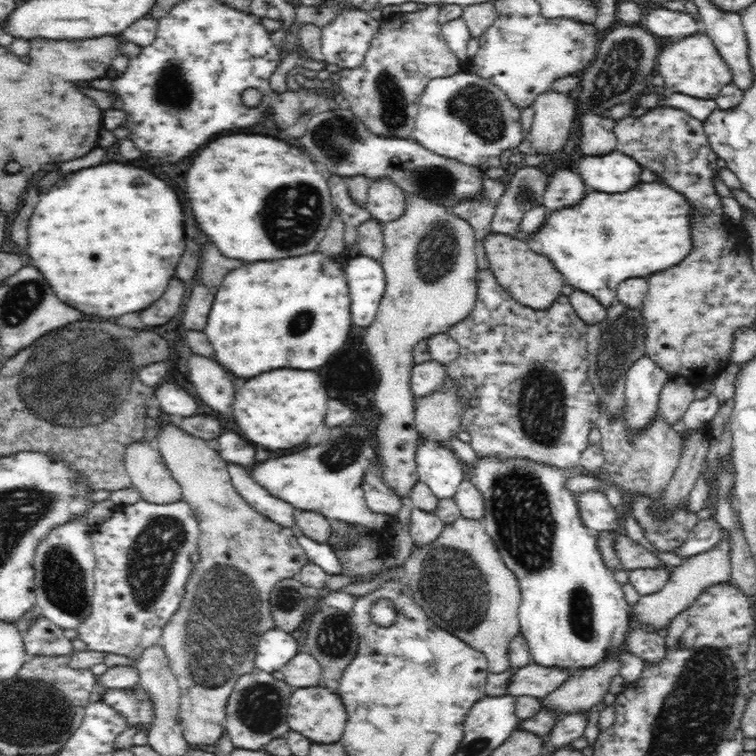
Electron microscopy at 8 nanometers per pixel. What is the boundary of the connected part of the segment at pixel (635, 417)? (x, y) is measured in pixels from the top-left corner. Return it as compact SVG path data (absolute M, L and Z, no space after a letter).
M644 355L633 362L625 377L626 408L624 429L641 431L658 415L659 394L671 374L659 368L650 357Z

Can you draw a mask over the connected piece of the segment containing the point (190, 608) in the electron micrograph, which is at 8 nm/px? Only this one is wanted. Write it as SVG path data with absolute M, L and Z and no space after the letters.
M160 423L157 428L158 440L162 448L159 452L166 463L166 466L170 469L173 477L180 483L181 493L183 499L192 507L195 517L199 524L199 541L197 552L199 553L200 559L196 564L193 564L194 570L188 578L188 584L186 584L186 592L184 592L184 602L180 604L178 612L174 612L174 616L170 618L170 622L166 623L162 632L162 638L160 640L160 647L165 651L165 655L168 657L169 665L173 676L177 678L180 691L180 722L183 727L183 737L189 745L200 746L200 744L215 745L218 739L223 735L224 727L223 724L226 720L226 706L228 699L230 698L231 692L234 690L234 686L238 678L243 674L252 672L255 667L256 648L258 642L262 639L263 634L266 631L275 628L273 617L271 616L271 605L270 605L270 593L274 590L274 586L282 580L295 578L296 575L302 572L302 567L309 563L309 558L305 553L305 550L299 545L298 539L292 533L290 527L282 527L282 525L270 520L270 518L260 514L254 507L246 502L238 491L234 488L231 483L231 476L229 475L227 466L228 463L222 460L220 453L210 448L206 444L206 440L188 434L184 429L172 424L172 423Z

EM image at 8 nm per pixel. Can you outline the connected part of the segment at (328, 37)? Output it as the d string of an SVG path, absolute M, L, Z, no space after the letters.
M357 8L337 12L328 26L321 27L323 58L329 64L337 64L340 69L360 66L378 28L380 20L372 18L365 10Z

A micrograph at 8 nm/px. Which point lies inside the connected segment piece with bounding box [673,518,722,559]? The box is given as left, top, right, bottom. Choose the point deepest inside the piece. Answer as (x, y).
(707, 533)

